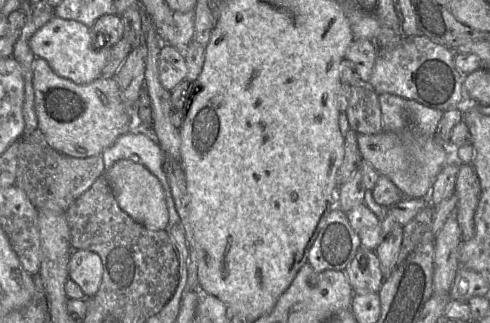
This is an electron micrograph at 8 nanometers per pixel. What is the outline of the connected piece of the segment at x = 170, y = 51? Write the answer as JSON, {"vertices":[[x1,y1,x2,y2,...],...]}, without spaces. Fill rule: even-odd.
{"vertices":[[163,43,159,56,159,78,162,85,172,91,188,73,184,52,169,43]]}

